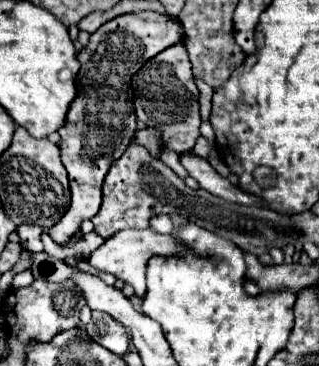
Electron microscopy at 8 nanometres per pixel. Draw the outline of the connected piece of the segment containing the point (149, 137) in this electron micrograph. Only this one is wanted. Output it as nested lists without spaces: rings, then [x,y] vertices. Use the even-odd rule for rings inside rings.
[[[145,127],[145,129],[137,131],[135,141],[137,141],[137,143],[141,143],[143,147],[147,147],[147,149],[149,149],[149,153],[151,153],[153,157],[159,157],[159,149],[163,147],[163,143],[161,143],[161,133],[159,133],[157,129]]]

